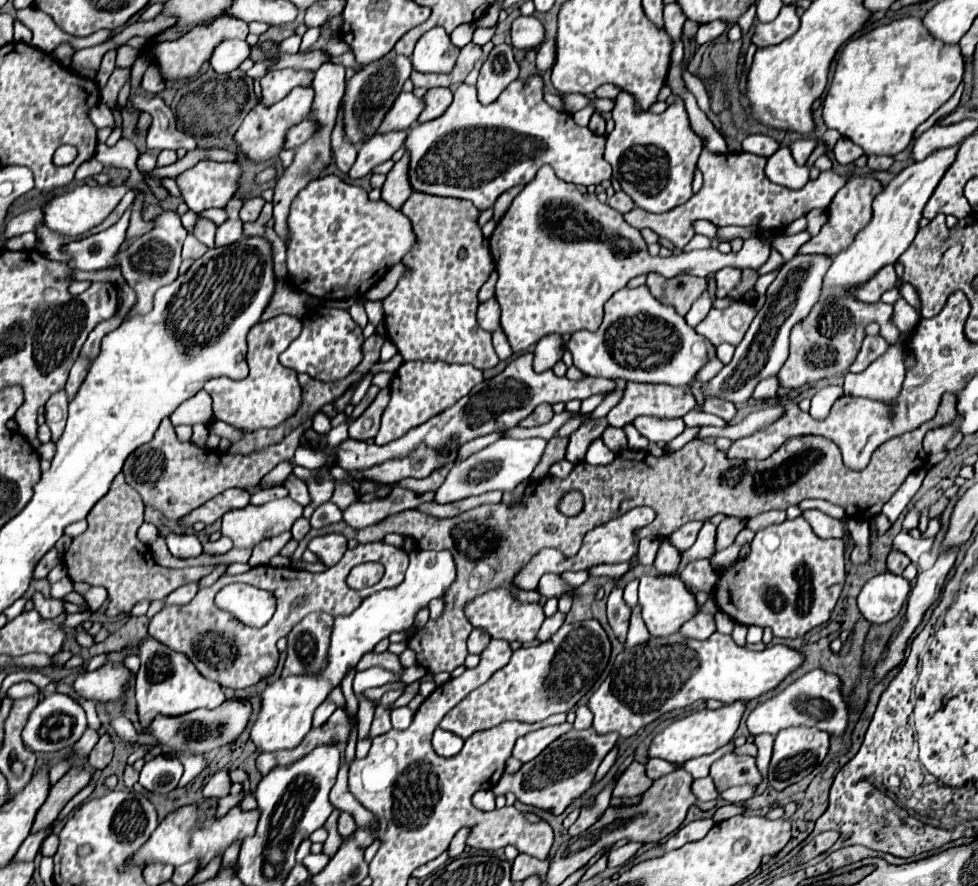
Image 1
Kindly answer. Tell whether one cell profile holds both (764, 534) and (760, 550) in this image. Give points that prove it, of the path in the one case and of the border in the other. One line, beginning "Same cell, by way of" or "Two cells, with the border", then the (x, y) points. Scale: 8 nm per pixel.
Same cell, by way of (757, 539)

